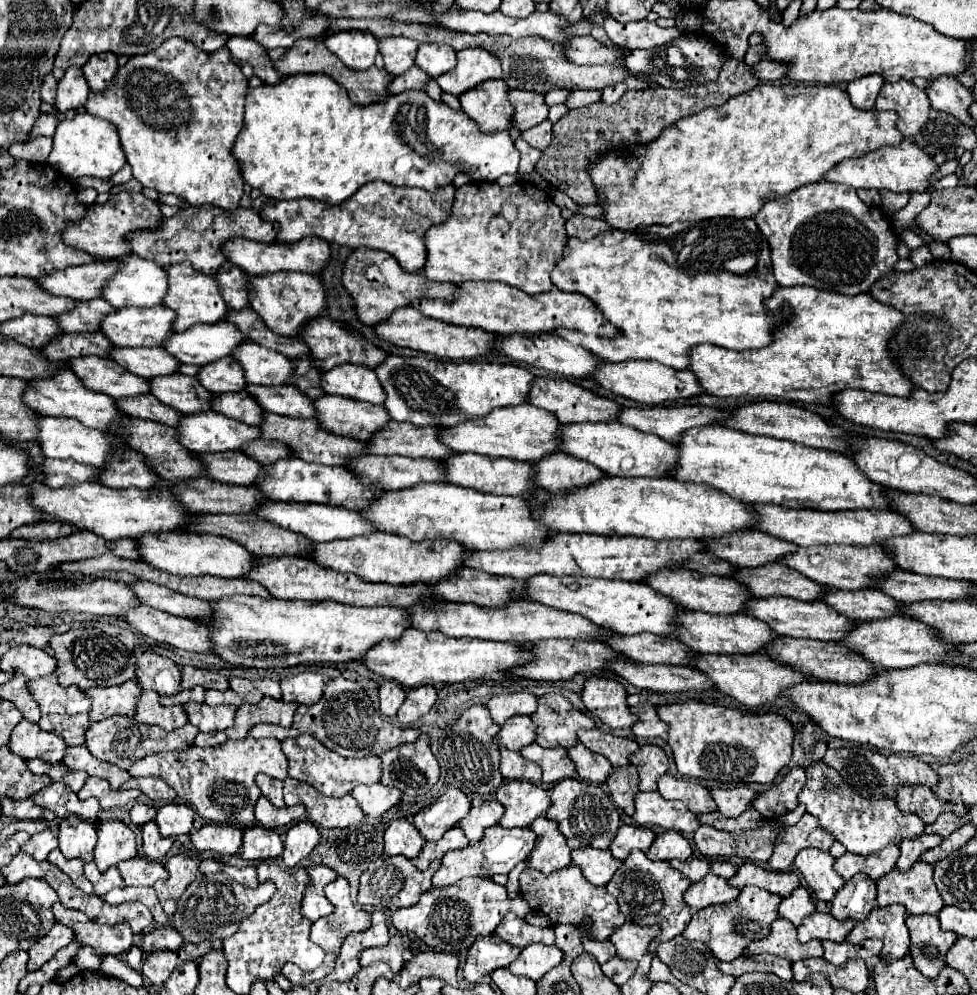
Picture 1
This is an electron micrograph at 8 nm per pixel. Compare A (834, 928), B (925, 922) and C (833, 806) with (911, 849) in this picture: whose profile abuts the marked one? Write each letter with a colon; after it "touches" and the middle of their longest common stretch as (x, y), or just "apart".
A: apart
B: apart
C: touches (911, 839)

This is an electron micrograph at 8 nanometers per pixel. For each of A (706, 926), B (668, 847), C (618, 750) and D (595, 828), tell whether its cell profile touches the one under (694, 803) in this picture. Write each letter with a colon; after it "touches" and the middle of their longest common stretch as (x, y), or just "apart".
A: apart
B: apart
C: apart
D: apart

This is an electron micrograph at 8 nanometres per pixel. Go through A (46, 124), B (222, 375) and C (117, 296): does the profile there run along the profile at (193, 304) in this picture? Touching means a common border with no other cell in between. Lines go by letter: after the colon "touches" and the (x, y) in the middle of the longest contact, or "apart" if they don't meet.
A: apart
B: apart
C: touches (168, 285)

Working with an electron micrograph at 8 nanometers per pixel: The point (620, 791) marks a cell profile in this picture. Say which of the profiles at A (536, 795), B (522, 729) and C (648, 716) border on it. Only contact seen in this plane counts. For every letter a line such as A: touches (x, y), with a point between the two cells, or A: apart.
A: apart
B: apart
C: apart

